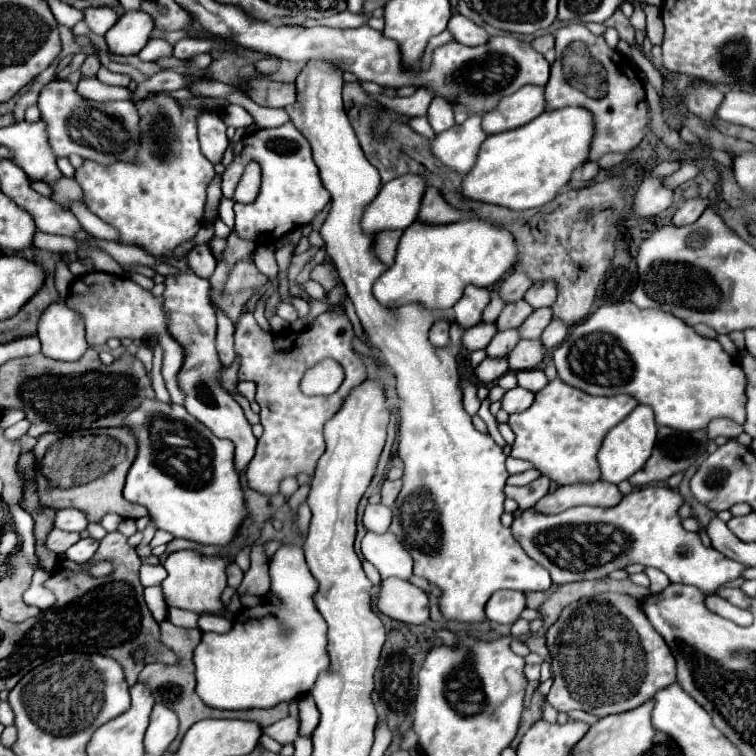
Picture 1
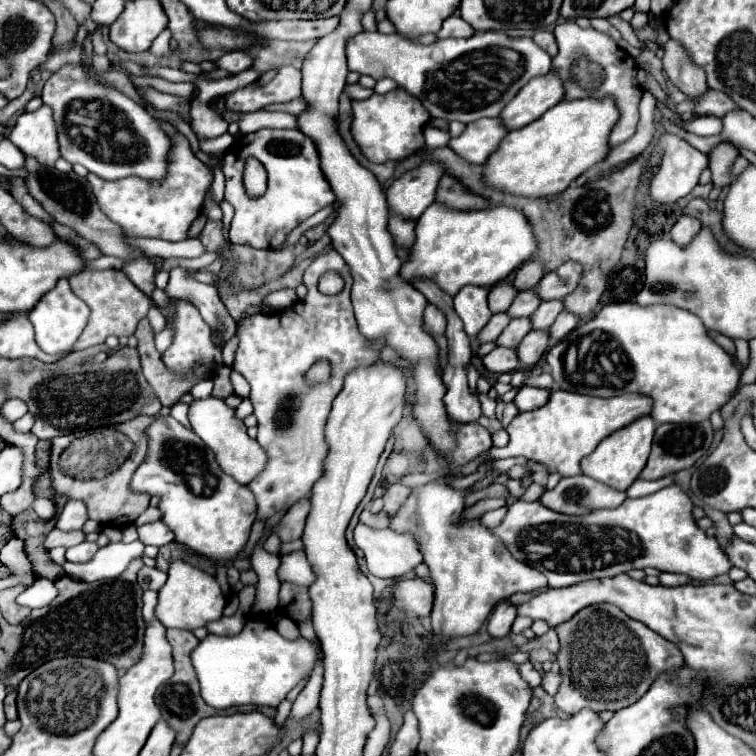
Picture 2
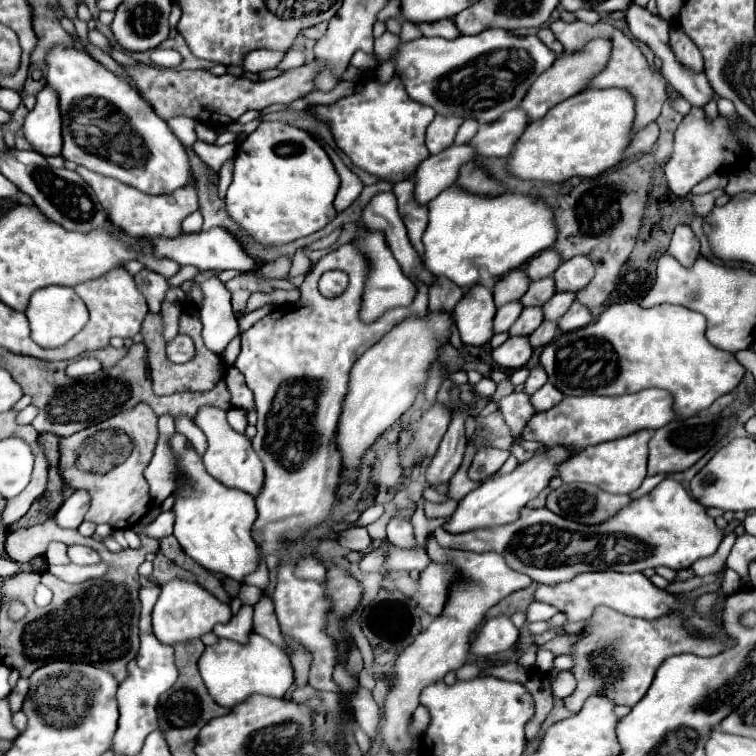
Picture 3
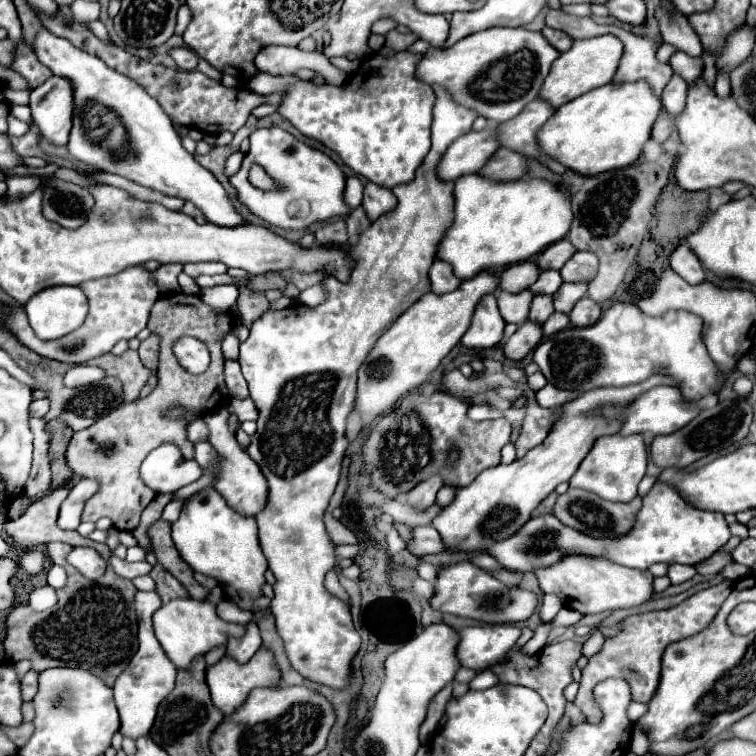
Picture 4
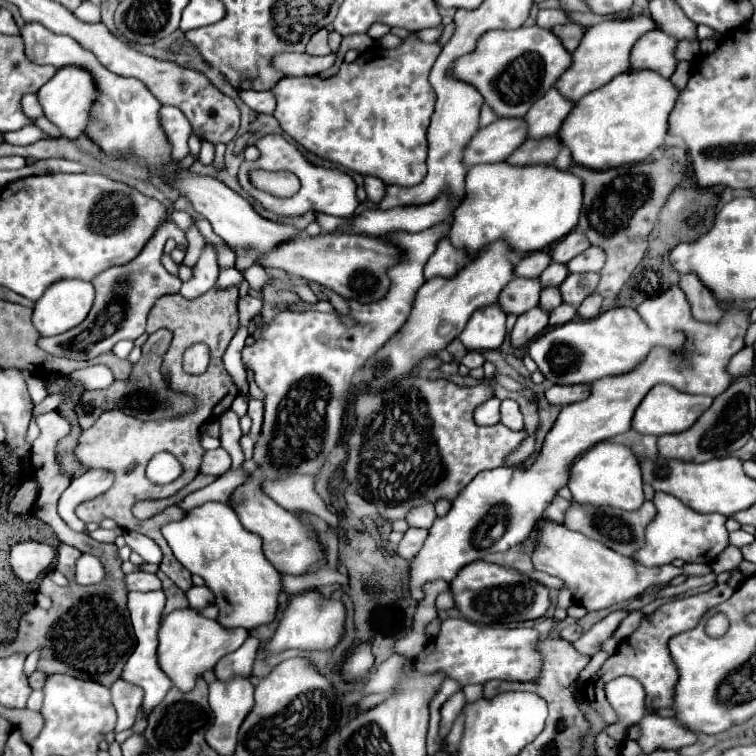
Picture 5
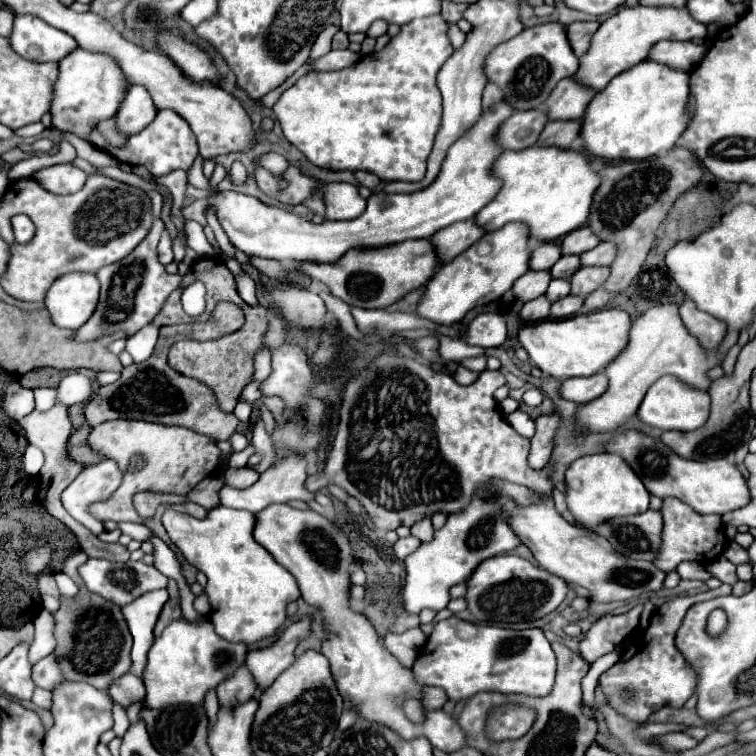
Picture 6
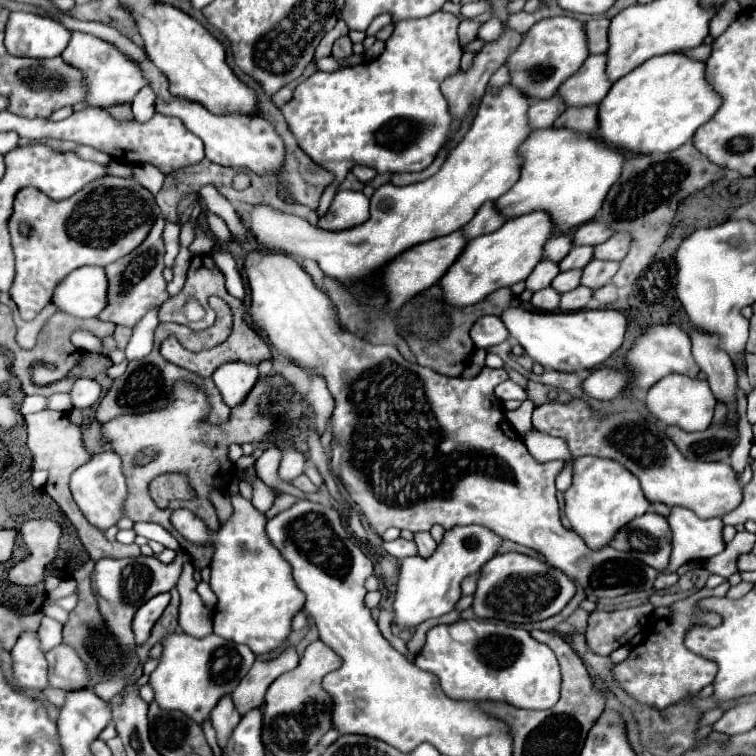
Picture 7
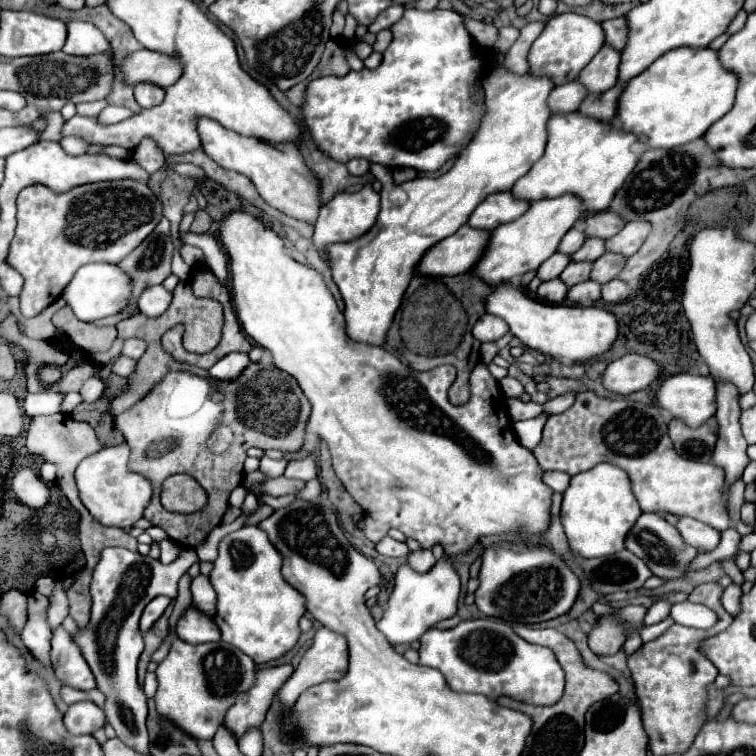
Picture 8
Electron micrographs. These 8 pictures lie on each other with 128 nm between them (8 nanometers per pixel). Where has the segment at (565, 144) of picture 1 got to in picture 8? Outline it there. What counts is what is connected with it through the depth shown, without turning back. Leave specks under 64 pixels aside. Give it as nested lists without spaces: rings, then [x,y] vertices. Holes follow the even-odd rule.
[[[674,48],[672,52],[666,52],[656,60],[656,64],[648,66],[640,76],[632,78],[620,96],[618,102],[618,114],[616,124],[620,124],[624,130],[636,134],[644,144],[650,144],[652,148],[674,148],[680,144],[688,144],[718,122],[726,112],[732,110],[738,90],[738,76],[732,70],[726,70],[720,60],[718,52],[712,48]]]

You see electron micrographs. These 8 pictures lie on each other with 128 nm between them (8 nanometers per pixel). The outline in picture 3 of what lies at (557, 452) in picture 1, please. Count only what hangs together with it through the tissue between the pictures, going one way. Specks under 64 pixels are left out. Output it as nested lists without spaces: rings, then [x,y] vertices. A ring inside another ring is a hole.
[[[648,388],[622,396],[566,396],[560,404],[556,404],[556,408],[534,414],[526,424],[522,438],[540,442],[548,448],[572,444],[578,450],[584,450],[588,444],[624,438],[638,430],[658,430],[674,420],[678,420],[678,414],[674,412],[672,396],[660,388]]]

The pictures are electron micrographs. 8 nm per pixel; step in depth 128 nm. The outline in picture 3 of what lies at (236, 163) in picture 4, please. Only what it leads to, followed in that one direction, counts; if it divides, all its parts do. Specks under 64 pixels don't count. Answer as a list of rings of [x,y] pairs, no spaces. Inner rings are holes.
[[[234,157],[228,159],[221,167],[218,177],[218,193],[222,200],[225,200],[227,189],[232,181]]]

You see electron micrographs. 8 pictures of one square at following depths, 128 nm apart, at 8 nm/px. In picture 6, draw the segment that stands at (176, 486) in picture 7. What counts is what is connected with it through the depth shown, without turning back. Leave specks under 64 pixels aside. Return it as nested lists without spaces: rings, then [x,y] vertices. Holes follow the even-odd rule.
[[[138,492],[134,496],[138,500],[140,516],[154,516],[160,504],[178,504],[180,494],[162,494],[162,492]]]

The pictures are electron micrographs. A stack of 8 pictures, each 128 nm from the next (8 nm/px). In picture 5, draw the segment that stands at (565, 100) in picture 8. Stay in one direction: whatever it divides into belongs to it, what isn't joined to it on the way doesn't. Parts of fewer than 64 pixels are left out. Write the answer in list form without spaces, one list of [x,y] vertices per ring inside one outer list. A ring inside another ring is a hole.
[[[498,118],[472,138],[472,144],[464,150],[464,164],[476,166],[502,162],[526,140],[528,126],[522,118]]]

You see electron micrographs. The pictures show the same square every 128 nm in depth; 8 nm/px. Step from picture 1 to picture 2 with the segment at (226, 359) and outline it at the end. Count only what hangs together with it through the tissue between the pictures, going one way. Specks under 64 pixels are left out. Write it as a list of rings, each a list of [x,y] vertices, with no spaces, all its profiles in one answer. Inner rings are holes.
[[[172,268],[166,292],[172,298],[184,300],[184,302],[196,306],[200,310],[202,318],[212,328],[224,326],[224,340],[230,340],[230,336],[236,332],[236,322],[230,318],[226,306],[222,304],[216,286],[208,286],[208,284],[202,284],[202,282],[194,280],[190,270]]]

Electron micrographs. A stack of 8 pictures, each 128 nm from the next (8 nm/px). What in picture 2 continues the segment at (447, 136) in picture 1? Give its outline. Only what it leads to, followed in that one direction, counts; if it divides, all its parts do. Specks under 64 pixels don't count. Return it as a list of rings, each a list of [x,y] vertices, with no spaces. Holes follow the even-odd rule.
[[[502,118],[476,120],[476,124],[466,126],[462,136],[450,140],[450,148],[460,152],[460,156],[472,164],[484,164],[506,134],[508,130],[502,124]]]

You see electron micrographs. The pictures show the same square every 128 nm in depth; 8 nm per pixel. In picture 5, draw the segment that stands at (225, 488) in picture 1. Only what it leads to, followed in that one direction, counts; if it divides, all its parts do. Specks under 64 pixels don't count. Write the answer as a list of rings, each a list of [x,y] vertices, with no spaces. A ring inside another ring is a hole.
[[[206,502],[194,508],[186,518],[162,526],[162,534],[168,540],[176,560],[192,574],[204,578],[206,586],[214,594],[218,606],[218,624],[224,628],[252,630],[262,624],[270,624],[276,618],[278,594],[282,588],[282,574],[266,560],[262,552],[262,540],[250,534],[230,504]]]

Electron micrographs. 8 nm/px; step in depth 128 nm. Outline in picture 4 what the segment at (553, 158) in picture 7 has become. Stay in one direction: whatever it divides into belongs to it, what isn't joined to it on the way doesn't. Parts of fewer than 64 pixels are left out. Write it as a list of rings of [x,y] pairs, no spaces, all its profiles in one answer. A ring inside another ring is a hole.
[[[468,174],[456,180],[454,196],[456,196],[454,222],[448,228],[444,240],[440,242],[438,258],[450,262],[454,268],[454,274],[460,280],[468,280],[482,270],[492,270],[492,268],[500,270],[508,264],[516,264],[516,262],[534,258],[550,244],[564,238],[574,218],[570,196],[566,194],[566,190],[544,178],[520,178],[512,182],[498,182],[498,180],[480,176],[480,174]]]

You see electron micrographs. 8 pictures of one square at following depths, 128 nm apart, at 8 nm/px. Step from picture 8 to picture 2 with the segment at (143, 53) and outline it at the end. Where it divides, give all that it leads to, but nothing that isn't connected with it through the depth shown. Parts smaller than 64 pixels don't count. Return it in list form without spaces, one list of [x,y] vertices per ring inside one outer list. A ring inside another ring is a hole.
[[[46,104],[40,106],[36,112],[20,114],[8,138],[26,156],[40,160],[40,164],[44,166],[54,166],[54,162],[60,158],[52,108],[48,108]]]

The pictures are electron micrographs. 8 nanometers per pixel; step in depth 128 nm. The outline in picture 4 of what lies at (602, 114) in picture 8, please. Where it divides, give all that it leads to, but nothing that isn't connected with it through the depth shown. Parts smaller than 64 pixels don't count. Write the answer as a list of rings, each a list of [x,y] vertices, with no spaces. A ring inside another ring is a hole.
[[[500,148],[478,174],[484,174],[486,178],[492,178],[492,180],[510,182],[526,176],[526,172],[528,172],[528,164],[522,154],[510,148]]]

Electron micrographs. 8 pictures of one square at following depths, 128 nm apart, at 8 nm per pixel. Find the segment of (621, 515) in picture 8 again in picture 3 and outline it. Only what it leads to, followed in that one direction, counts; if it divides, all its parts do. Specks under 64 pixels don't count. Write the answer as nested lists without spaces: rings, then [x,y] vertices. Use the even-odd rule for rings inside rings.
[[[640,430],[636,434],[618,438],[614,442],[602,442],[596,446],[584,448],[574,460],[568,460],[560,466],[560,478],[564,482],[586,482],[594,484],[610,494],[630,494],[646,478],[646,460],[648,460],[648,440],[652,432]]]

